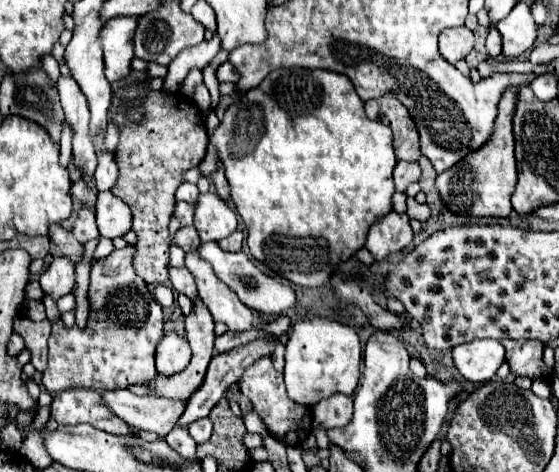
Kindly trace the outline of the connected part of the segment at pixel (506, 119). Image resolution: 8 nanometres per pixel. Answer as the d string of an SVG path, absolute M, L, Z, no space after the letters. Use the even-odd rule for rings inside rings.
M508 88L498 102L498 116L494 120L494 132L482 150L470 152L462 162L454 164L450 170L438 174L436 186L442 202L456 214L464 216L498 216L506 218L512 212L510 196L516 186L516 160L514 160L514 136L512 136L512 116L518 100L518 88Z

